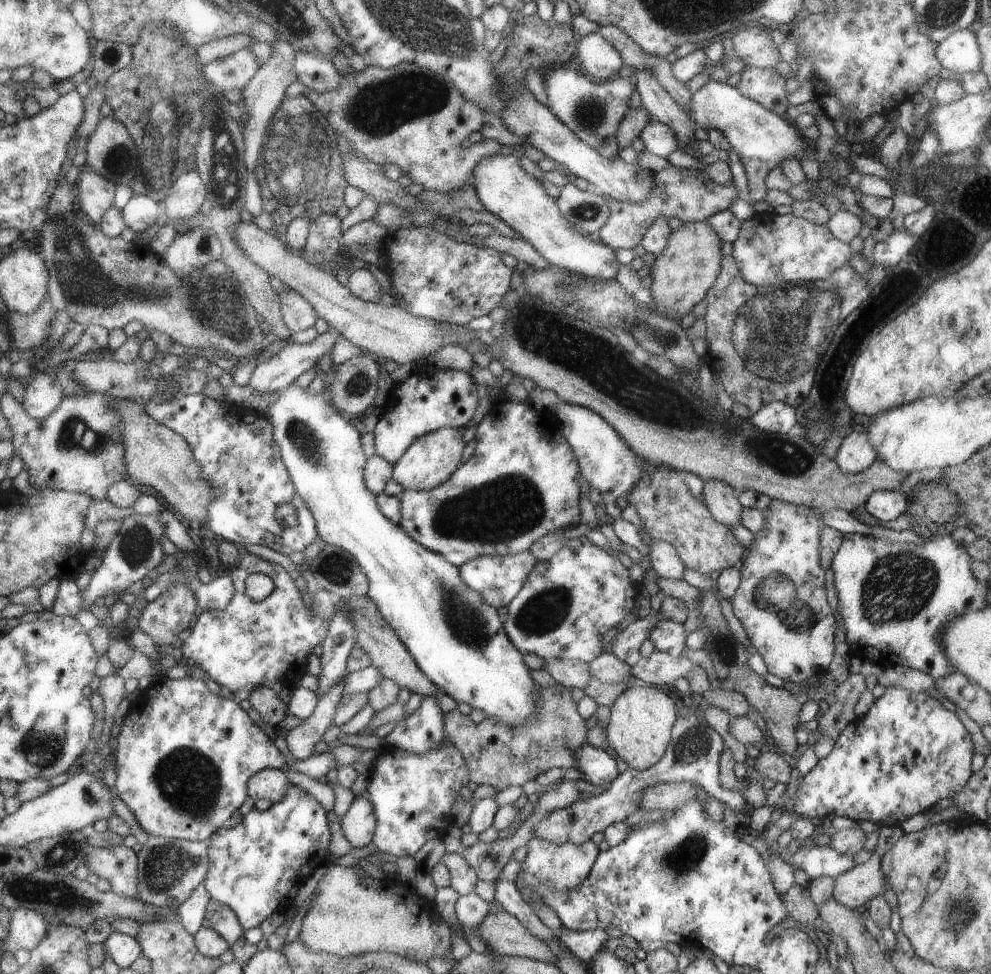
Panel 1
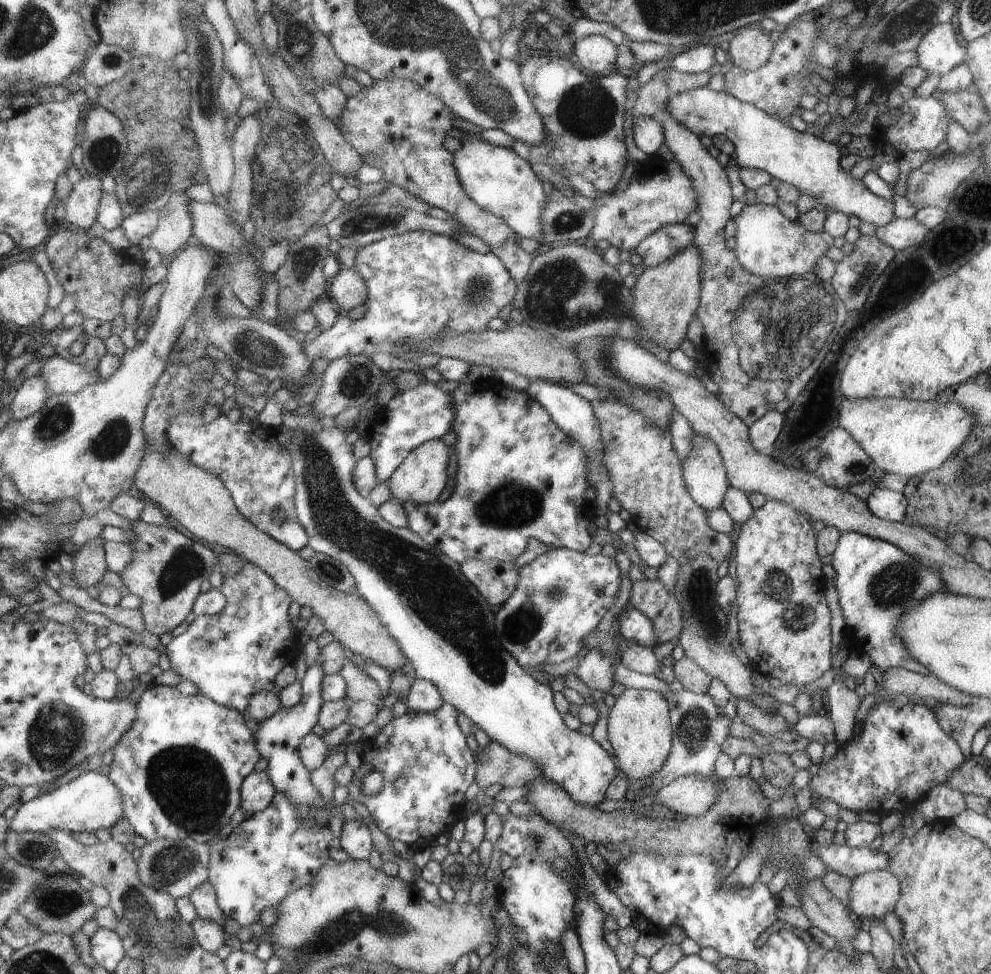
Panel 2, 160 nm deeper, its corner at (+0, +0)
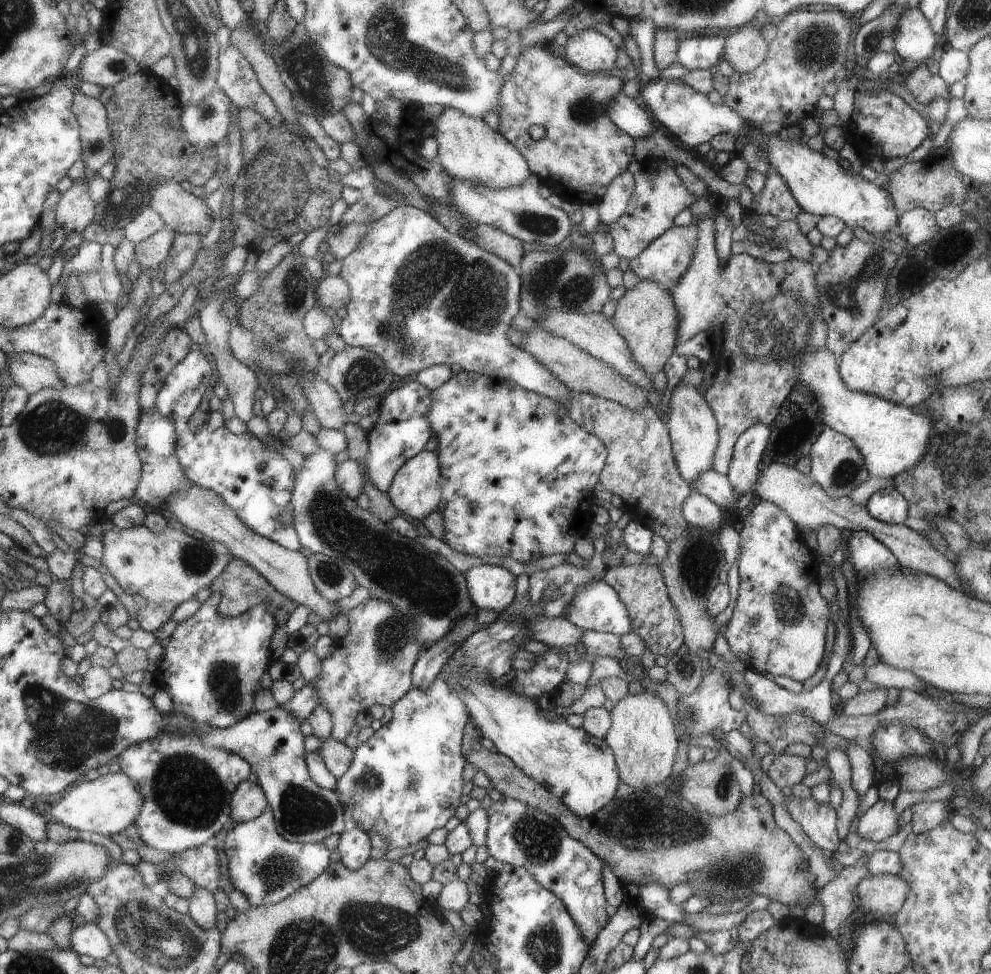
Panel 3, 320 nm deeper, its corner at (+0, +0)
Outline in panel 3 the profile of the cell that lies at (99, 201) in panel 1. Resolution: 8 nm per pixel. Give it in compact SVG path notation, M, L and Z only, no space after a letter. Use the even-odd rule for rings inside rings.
M87 180L76 182L62 193L56 206L56 225L66 234L79 235L95 221L96 202L88 192Z

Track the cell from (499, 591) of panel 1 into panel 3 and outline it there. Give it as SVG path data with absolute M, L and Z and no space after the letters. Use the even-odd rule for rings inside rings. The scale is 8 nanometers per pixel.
M482 562L465 572L464 577L477 608L502 613L516 596L516 577L502 566Z

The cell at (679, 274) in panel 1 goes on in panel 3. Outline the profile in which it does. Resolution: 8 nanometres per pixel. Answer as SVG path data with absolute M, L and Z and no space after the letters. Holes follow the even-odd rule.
M643 280L618 300L618 306L611 318L618 334L626 340L632 360L642 366L648 374L664 371L666 362L675 352L678 343L678 310L672 300L672 292L662 290L656 282Z

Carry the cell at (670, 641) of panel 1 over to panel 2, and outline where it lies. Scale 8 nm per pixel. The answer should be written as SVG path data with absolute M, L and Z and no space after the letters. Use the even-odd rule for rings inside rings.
M634 607L622 610L617 616L618 633L626 640L636 640L638 645L656 648L653 624Z

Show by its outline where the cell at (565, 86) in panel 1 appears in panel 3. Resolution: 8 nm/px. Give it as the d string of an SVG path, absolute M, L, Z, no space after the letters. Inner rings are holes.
M538 44L530 46L526 52L523 52L517 58L515 68L509 77L506 78L506 82L504 82L503 87L501 88L501 115L499 116L497 131L506 138L508 142L511 142L512 146L516 147L516 150L520 151L520 154L522 154L528 163L532 176L535 177L538 183L543 183L548 186L552 193L560 193L563 199L570 200L570 202L573 202L577 207L587 204L599 204L604 197L604 194L606 194L610 182L612 182L616 176L620 176L620 174L627 171L629 164L634 161L635 140L630 138L628 134L622 132L622 130L610 120L610 116L607 116L610 100L623 92L622 88L624 84L624 77L620 77L616 72L588 72L588 74L586 74L586 72L580 72L580 70L578 70L577 67L572 66L572 64L568 64L561 55L554 54L548 50L546 45ZM534 124L538 124L538 126L544 128L546 132L544 138L534 140L534 138L530 136L528 128L534 126Z

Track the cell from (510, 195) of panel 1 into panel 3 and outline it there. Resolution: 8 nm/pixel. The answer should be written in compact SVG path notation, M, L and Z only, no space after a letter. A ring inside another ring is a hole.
M445 108L433 124L431 135L438 143L436 160L450 176L460 177L485 184L493 189L526 184L532 174L526 159L497 130L493 130L484 119L473 117L461 110Z

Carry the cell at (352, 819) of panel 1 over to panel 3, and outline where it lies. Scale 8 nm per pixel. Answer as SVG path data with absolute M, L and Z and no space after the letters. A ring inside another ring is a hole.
M348 825L340 834L340 844L338 844L338 854L340 863L349 870L356 871L363 868L372 850L371 836L357 825Z

